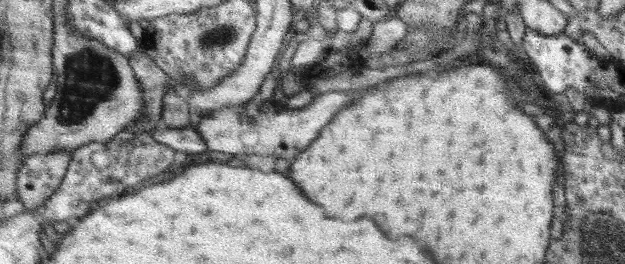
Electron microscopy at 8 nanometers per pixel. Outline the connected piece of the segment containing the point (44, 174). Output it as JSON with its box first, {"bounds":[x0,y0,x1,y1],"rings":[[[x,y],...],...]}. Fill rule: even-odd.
{"bounds":[19,148,74,211],"rings":[[[58,148],[57,152],[38,154],[27,158],[26,165],[19,172],[19,200],[25,205],[26,211],[42,208],[52,198],[67,177],[74,154],[72,149]]]}

